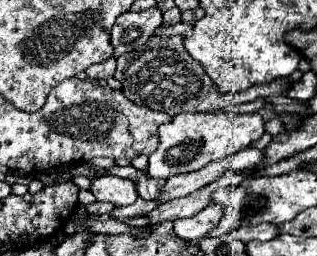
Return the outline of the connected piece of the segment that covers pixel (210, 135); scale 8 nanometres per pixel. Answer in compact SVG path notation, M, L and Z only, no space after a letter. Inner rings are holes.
M177 114L169 124L159 126L159 146L155 152L149 154L149 166L147 174L151 178L163 178L185 172L195 172L203 166L207 166L213 160L227 158L243 148L247 148L251 142L259 140L265 132L265 122L259 114ZM179 148L183 150L181 160L171 158L171 150Z

